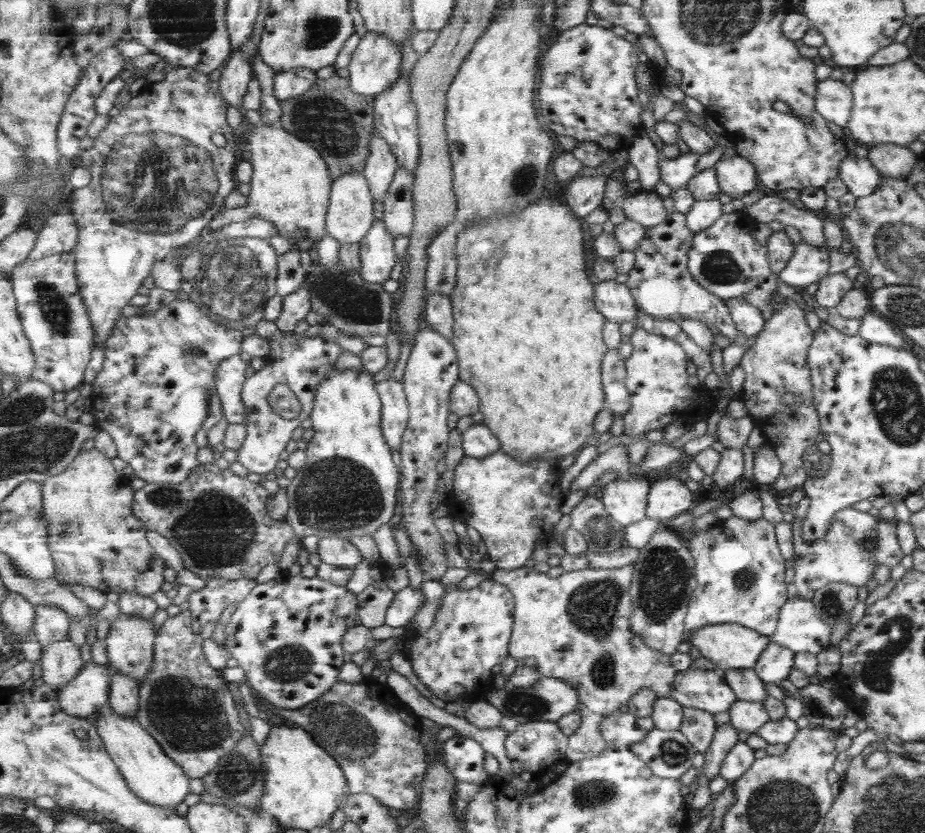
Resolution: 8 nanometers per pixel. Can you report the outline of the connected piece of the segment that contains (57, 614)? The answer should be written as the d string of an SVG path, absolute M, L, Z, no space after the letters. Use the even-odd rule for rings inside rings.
M36 606L36 638L44 648L52 646L60 640L68 640L70 636L70 628L72 628L72 619L68 612L64 612L62 608L54 606Z

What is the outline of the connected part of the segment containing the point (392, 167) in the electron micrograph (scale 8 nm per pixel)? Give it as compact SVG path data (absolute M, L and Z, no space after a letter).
M378 128L374 132L370 148L371 155L364 174L370 182L375 199L384 203L392 184L394 184L394 180L396 180L400 163L392 150L390 142L382 138Z

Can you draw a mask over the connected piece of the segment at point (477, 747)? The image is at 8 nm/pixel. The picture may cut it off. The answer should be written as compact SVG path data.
M457 734L441 744L440 748L444 749L445 759L458 781L482 786L495 777L486 770L486 756L489 753L481 741Z

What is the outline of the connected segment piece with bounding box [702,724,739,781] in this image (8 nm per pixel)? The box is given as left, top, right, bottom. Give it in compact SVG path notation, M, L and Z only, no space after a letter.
M730 724L717 726L711 746L704 753L706 762L702 767L702 773L708 781L712 781L717 775L720 775L725 757L738 741L739 734Z

